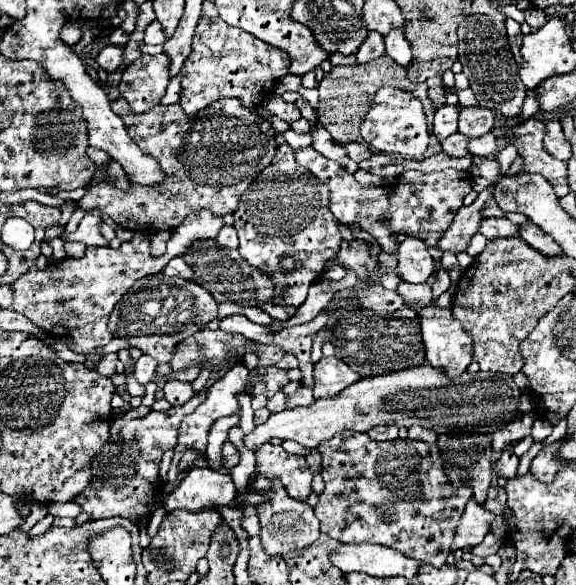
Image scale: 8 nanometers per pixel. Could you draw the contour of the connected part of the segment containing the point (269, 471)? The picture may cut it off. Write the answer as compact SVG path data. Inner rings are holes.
M265 444L265 448L257 452L257 470L265 478L281 482L291 498L305 502L311 494L313 474L307 466L305 456L287 454L281 446Z

